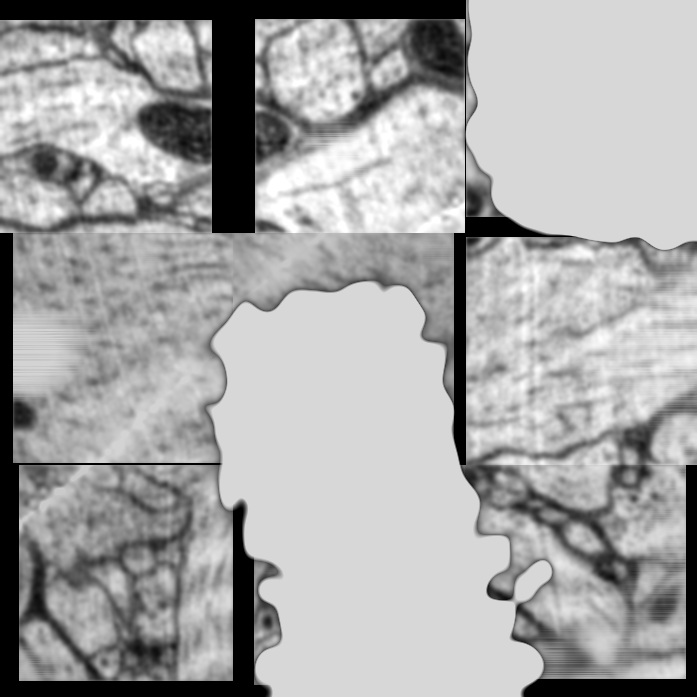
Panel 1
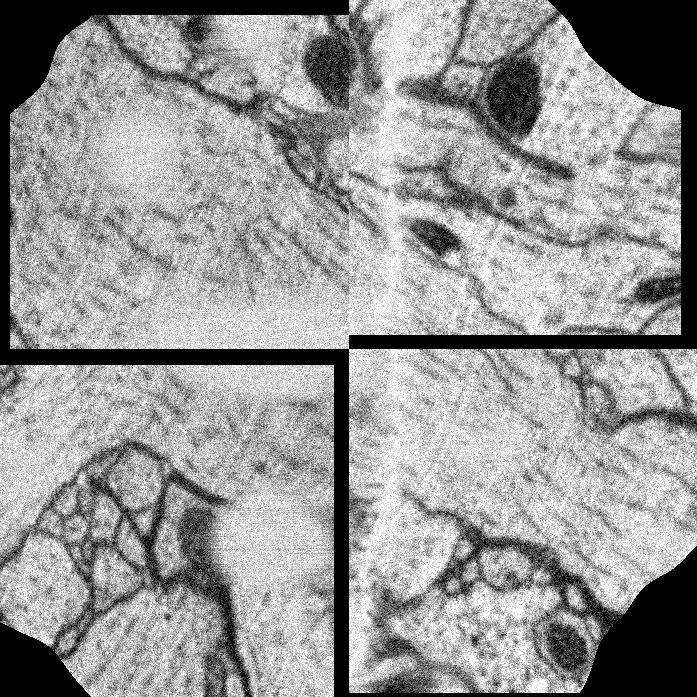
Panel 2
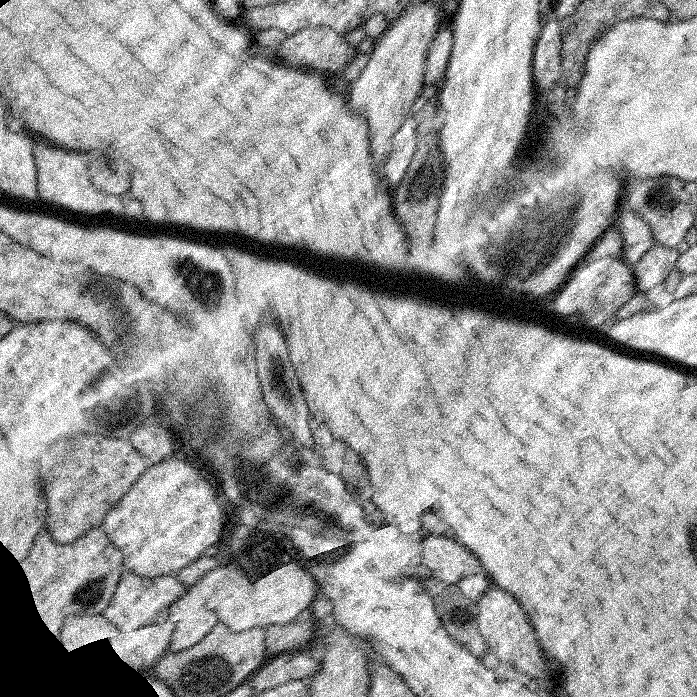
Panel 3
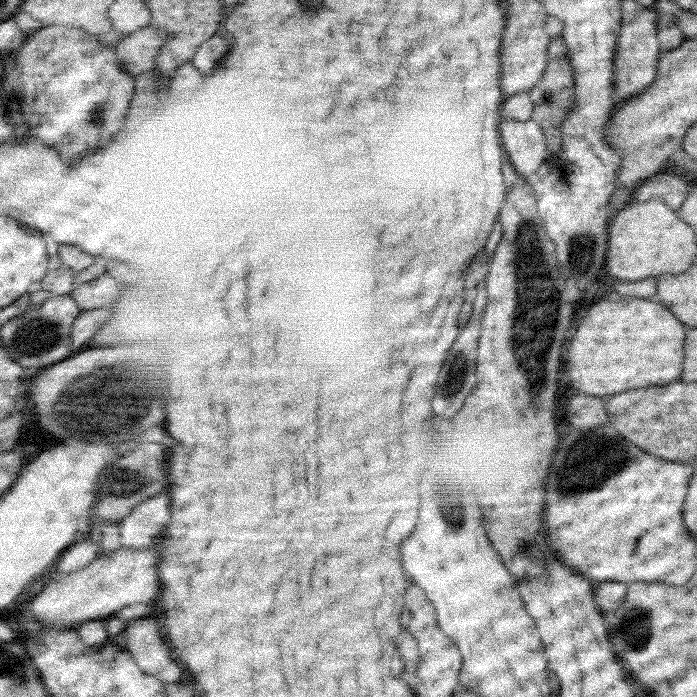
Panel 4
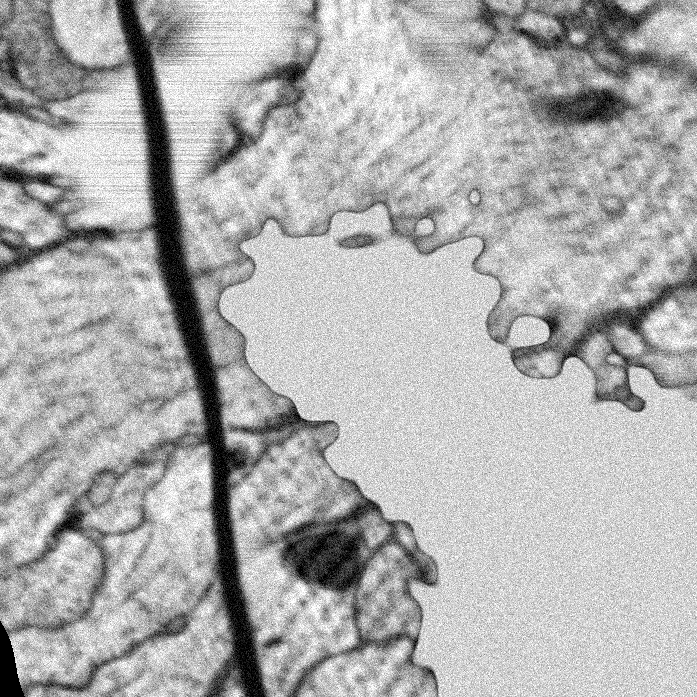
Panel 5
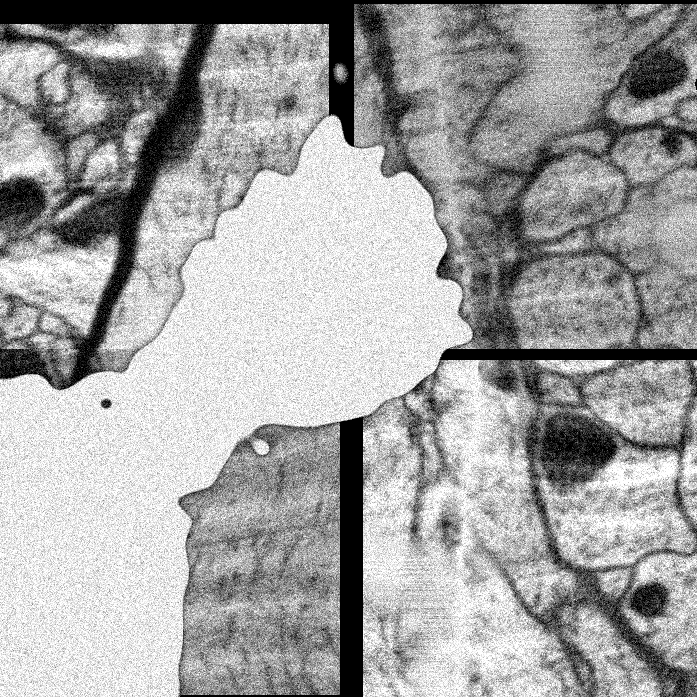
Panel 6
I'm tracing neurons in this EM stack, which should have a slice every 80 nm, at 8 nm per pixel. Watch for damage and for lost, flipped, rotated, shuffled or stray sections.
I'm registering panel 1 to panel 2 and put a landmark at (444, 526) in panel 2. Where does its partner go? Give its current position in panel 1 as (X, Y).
(594, 464)

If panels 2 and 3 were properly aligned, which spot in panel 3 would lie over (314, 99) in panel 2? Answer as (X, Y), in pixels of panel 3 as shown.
(317, 538)

